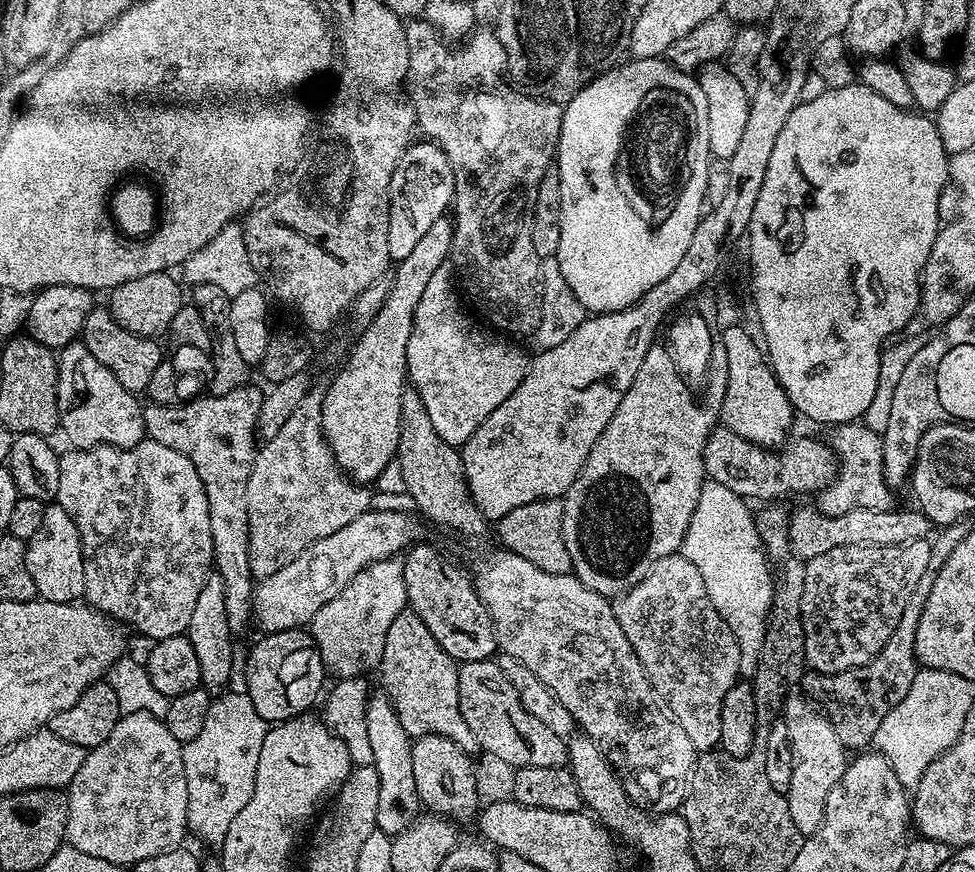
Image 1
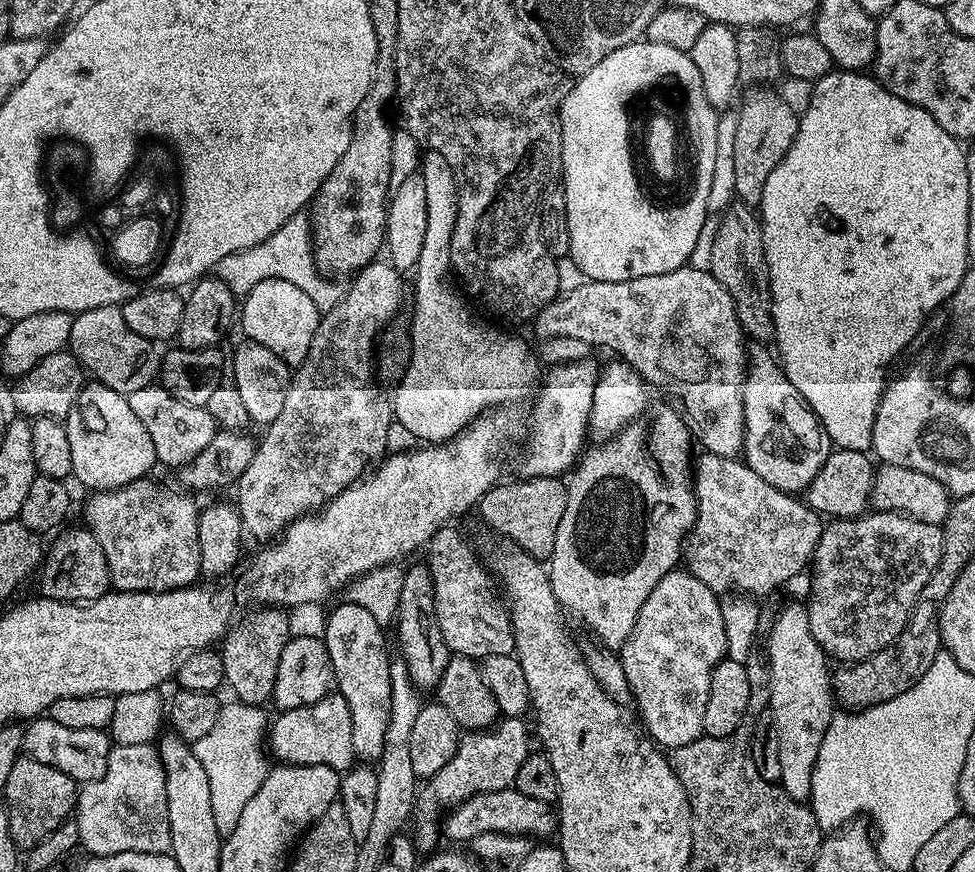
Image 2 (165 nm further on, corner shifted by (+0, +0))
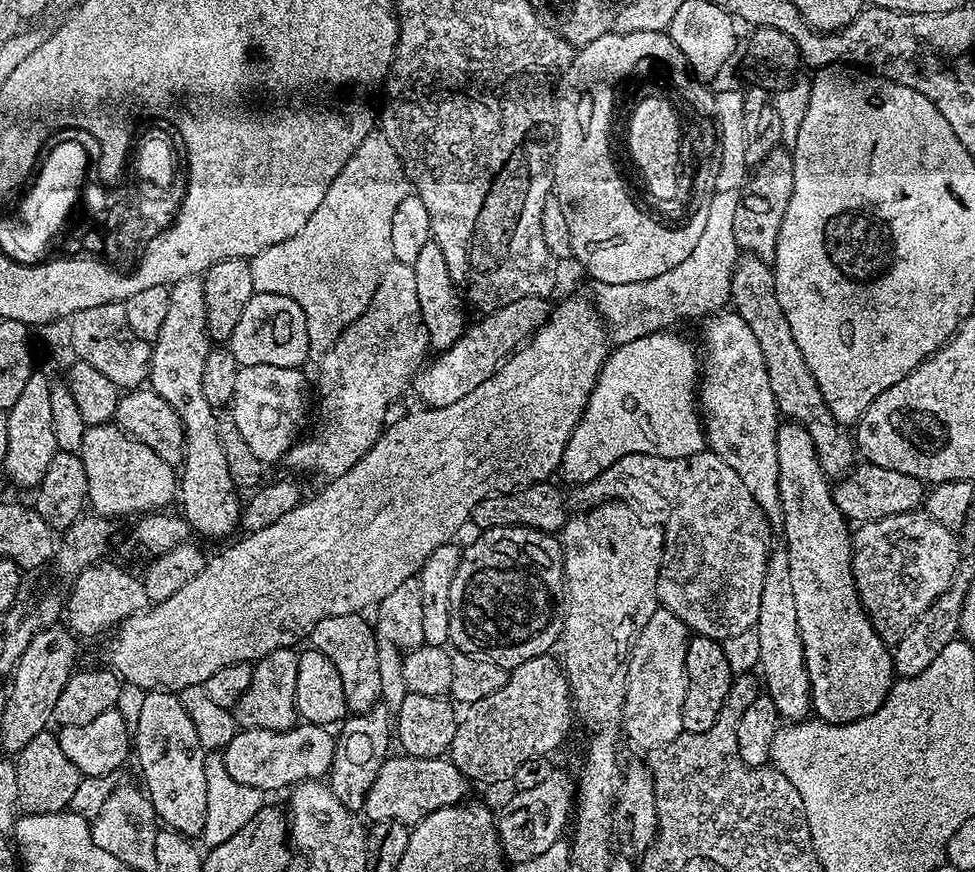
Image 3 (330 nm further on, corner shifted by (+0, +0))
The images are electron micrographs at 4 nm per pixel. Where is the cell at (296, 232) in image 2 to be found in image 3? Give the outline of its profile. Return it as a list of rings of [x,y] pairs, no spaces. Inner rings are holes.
[[[369,132],[366,138],[362,138],[362,146],[354,150],[350,162],[342,166],[338,178],[330,182],[326,198],[322,198],[318,210],[310,214],[306,226],[302,226],[298,234],[286,238],[286,242],[266,246],[266,250],[248,260],[253,293],[294,297],[305,315],[309,341],[319,346],[331,344],[346,326],[364,313],[366,306],[370,306],[374,290],[378,290],[382,270],[386,270],[386,266],[393,261],[390,226],[394,223],[394,210],[398,210],[398,202],[402,202],[402,198],[409,194],[410,185],[404,173],[404,164],[400,156],[394,154],[394,146],[386,142],[383,132]]]

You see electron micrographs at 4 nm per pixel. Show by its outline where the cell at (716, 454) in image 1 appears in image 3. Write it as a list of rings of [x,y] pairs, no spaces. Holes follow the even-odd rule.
[[[867,462],[857,463],[851,471],[839,477],[832,488],[832,500],[845,520],[860,524],[890,518],[894,514],[917,511],[925,496],[925,481],[898,474],[898,470],[886,470],[882,466],[874,466]]]

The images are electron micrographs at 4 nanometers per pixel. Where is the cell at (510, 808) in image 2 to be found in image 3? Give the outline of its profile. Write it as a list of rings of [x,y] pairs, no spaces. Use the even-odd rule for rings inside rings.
[[[403,754],[389,755],[385,760],[378,778],[374,778],[374,786],[366,798],[362,809],[369,821],[384,820],[415,826],[425,820],[434,810],[455,808],[465,799],[470,781],[458,770],[448,758],[418,758]]]

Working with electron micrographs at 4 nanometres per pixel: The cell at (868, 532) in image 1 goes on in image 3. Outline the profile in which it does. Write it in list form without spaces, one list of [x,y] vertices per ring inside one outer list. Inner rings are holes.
[[[710,450],[699,452],[698,454],[690,454],[690,458],[658,458],[650,454],[626,454],[626,458],[618,458],[618,462],[614,462],[614,466],[610,466],[606,470],[602,470],[602,474],[598,474],[598,478],[594,478],[591,484],[581,484],[575,489],[576,500],[580,506],[587,505],[588,499],[592,496],[592,490],[595,488],[608,488],[611,484],[616,484],[616,488],[629,501],[640,504],[656,504],[661,500],[662,503],[668,504],[668,521],[662,524],[664,533],[664,549],[662,550],[662,558],[660,559],[660,569],[658,570],[658,586],[656,587],[656,599],[665,608],[669,608],[675,616],[682,618],[682,622],[695,635],[705,636],[711,640],[723,641],[726,638],[734,638],[734,634],[742,634],[743,632],[751,632],[756,627],[756,619],[758,618],[758,606],[764,578],[770,570],[768,565],[768,520],[763,508],[759,502],[752,497],[750,490],[746,490],[746,485],[742,482],[742,478],[738,478],[738,474],[730,466],[726,466],[726,462],[722,462],[722,458],[718,458]]]

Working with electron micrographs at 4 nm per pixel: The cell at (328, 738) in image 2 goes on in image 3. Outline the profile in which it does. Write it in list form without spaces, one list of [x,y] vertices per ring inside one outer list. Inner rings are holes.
[[[297,722],[290,730],[281,732],[239,729],[223,748],[222,755],[226,770],[234,782],[242,782],[242,786],[254,786],[265,794],[272,794],[279,788],[288,790],[305,780],[327,777],[332,770],[335,749],[335,735],[325,725]]]

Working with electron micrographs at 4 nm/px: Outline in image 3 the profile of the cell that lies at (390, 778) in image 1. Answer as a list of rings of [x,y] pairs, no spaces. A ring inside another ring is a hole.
[[[338,614],[322,618],[322,622],[312,627],[310,633],[311,647],[326,654],[326,658],[330,658],[330,662],[334,662],[334,667],[338,669],[342,690],[346,694],[346,706],[352,714],[365,712],[381,703],[376,633],[373,625],[369,621],[367,624],[364,618],[360,614]]]

